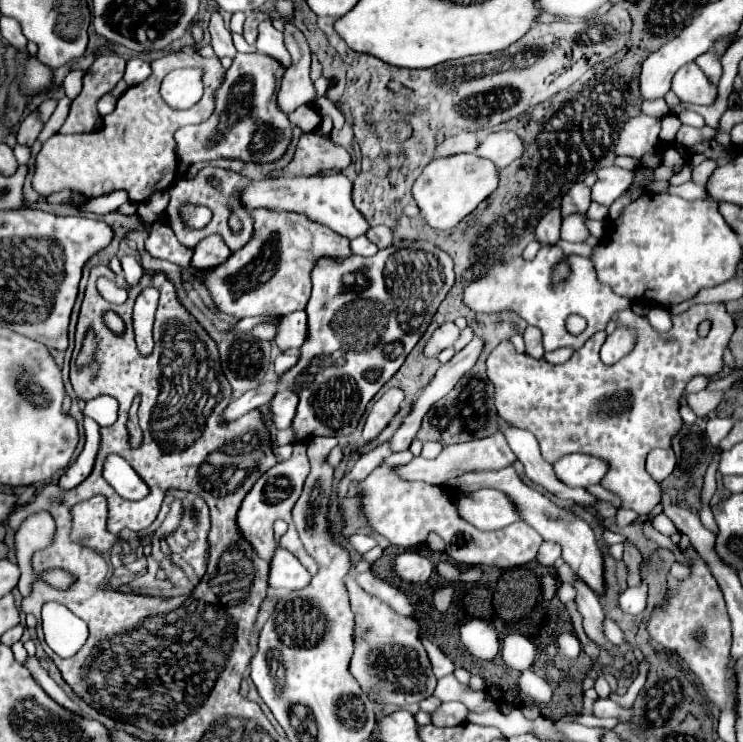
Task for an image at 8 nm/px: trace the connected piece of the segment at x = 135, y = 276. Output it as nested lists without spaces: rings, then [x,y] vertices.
[[[125,255],[121,257],[121,265],[123,265],[123,273],[125,273],[125,279],[135,285],[143,273],[143,267],[139,265],[139,261],[133,257],[133,255]]]

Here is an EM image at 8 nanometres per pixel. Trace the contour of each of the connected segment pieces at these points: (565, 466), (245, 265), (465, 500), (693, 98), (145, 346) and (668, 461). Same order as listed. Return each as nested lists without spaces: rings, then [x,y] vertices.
[[[585,453],[565,455],[555,465],[557,477],[571,487],[591,487],[603,479],[609,465],[599,457],[591,457]]]
[[[255,209],[253,219],[255,231],[249,243],[203,277],[215,305],[227,315],[251,317],[271,313],[285,317],[305,309],[311,295],[311,269],[315,267],[315,261],[319,257],[341,261],[351,255],[347,237],[339,237],[339,233],[311,221],[303,213]]]
[[[479,489],[475,493],[457,495],[455,505],[461,517],[481,531],[503,529],[513,521],[521,521],[511,499],[497,489]]]
[[[687,63],[675,73],[671,89],[681,101],[697,105],[713,105],[717,99],[717,85],[695,63]]]
[[[145,287],[133,307],[133,333],[139,351],[143,355],[149,355],[154,347],[153,324],[159,301],[159,289],[155,287]]]
[[[653,449],[649,455],[647,455],[647,473],[655,479],[655,481],[663,481],[667,479],[673,469],[675,469],[675,453],[671,449]]]

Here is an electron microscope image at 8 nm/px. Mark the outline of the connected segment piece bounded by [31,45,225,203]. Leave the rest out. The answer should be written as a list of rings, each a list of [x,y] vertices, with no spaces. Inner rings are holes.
[[[195,45],[183,47],[181,51],[171,51],[151,61],[151,75],[143,83],[127,89],[127,93],[119,99],[117,109],[105,115],[103,127],[99,131],[83,135],[57,133],[43,143],[43,149],[37,155],[35,169],[31,175],[33,189],[43,197],[49,197],[59,191],[75,191],[85,197],[127,191],[129,199],[133,199],[135,203],[147,201],[155,191],[167,191],[177,175],[173,133],[179,127],[203,123],[211,117],[215,109],[215,89],[221,85],[223,73],[225,67],[221,65],[221,61],[217,57],[201,57]],[[185,59],[205,69],[205,95],[189,111],[177,111],[167,107],[165,101],[161,101],[159,85],[171,69],[185,65]]]

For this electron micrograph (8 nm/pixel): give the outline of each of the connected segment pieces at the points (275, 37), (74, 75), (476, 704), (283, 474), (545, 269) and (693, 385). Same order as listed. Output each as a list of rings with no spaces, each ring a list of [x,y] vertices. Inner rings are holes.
[[[267,19],[259,25],[259,37],[257,37],[255,47],[257,47],[257,51],[275,57],[283,67],[291,65],[291,57],[289,57],[287,47],[285,47],[285,37],[281,31],[277,31],[271,25],[271,19]]]
[[[73,69],[67,77],[65,77],[65,81],[63,81],[63,87],[65,87],[65,95],[73,101],[79,93],[81,93],[81,85],[83,85],[83,75],[85,75],[85,71],[81,71],[81,69]]]
[[[447,675],[447,677],[439,679],[435,697],[439,697],[441,701],[459,701],[459,703],[467,705],[469,709],[475,709],[475,713],[485,711],[485,709],[495,709],[493,703],[485,703],[483,691],[475,691],[469,685],[459,683],[455,679],[455,675]]]
[[[297,443],[295,451],[293,451],[293,457],[289,461],[277,463],[273,469],[263,473],[261,479],[253,485],[253,489],[249,491],[249,495],[241,503],[241,509],[239,509],[239,515],[237,515],[237,525],[243,533],[243,537],[253,545],[253,549],[257,551],[257,555],[261,559],[269,561],[275,555],[275,549],[283,547],[283,549],[291,551],[295,557],[299,557],[299,561],[315,575],[317,573],[317,563],[303,549],[303,543],[299,541],[297,533],[295,533],[295,525],[291,521],[291,509],[301,495],[307,473],[309,473],[309,459],[307,459],[307,453],[305,453],[305,443]],[[277,519],[285,521],[287,527],[289,527],[281,537],[277,537],[275,531],[273,531],[273,523]]]
[[[543,245],[535,255],[535,259],[531,261],[511,259],[507,263],[495,263],[491,265],[491,269],[487,269],[489,271],[487,275],[477,277],[465,287],[461,301],[475,313],[501,313],[501,311],[517,313],[529,325],[541,329],[545,351],[555,351],[559,347],[579,349],[593,333],[603,331],[607,321],[615,313],[630,308],[631,301],[615,295],[609,285],[603,285],[597,279],[593,263],[585,257],[581,257],[581,261],[575,259],[567,279],[561,281],[559,285],[553,285],[553,267],[561,259],[563,251],[557,245]],[[569,315],[579,315],[587,321],[587,329],[581,335],[571,335],[565,329],[565,321]]]
[[[699,375],[699,377],[695,377],[695,379],[691,379],[689,381],[689,385],[687,385],[687,389],[685,389],[685,393],[683,393],[683,397],[681,397],[681,403],[685,401],[685,397],[689,395],[689,393],[697,393],[697,391],[703,391],[709,383],[713,381],[713,377],[705,377],[705,375]]]

